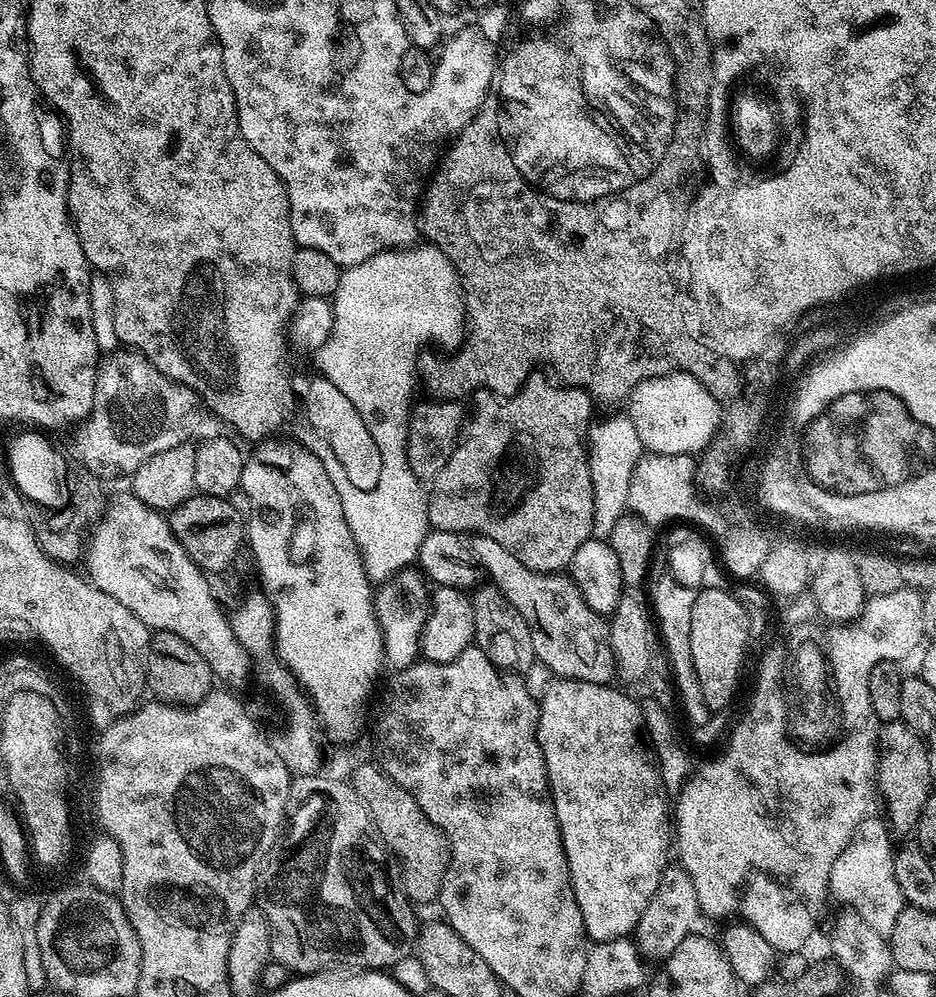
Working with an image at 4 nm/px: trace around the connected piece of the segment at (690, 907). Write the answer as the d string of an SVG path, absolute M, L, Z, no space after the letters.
M672 864L663 872L662 881L658 884L654 897L650 898L650 903L636 924L632 933L632 941L637 954L643 959L658 958L667 959L678 943L690 933L699 931L701 928L702 913L697 906L697 894L694 892L694 884L684 868Z

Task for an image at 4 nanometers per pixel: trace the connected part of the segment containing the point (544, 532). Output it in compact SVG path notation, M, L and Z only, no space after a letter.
M538 378L536 384L525 384L507 398L480 390L471 400L473 412L471 408L446 466L430 481L429 525L437 532L468 532L492 538L530 570L563 573L578 554L578 546L592 536L594 490L586 448L578 440L588 410L584 396L579 392L555 392Z

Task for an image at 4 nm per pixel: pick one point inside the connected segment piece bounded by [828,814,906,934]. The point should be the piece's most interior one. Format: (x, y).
(863, 878)

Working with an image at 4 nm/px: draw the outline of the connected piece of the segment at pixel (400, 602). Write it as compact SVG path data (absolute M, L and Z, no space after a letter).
M409 566L395 572L375 589L372 606L384 643L384 657L392 670L408 668L417 663L420 651L420 636L428 621L430 607L430 584L419 567Z

